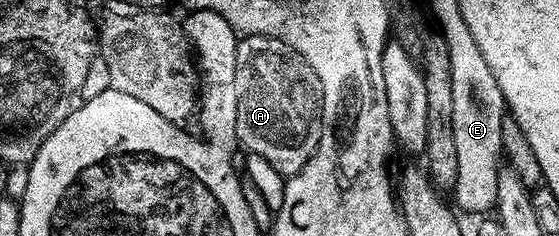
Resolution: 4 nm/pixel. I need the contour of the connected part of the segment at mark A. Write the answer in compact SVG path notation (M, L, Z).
M249 37L248 56L238 71L238 131L248 153L262 156L284 178L297 177L323 140L327 84L316 63L288 39Z

